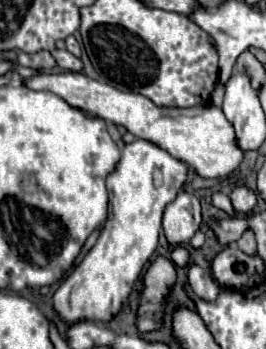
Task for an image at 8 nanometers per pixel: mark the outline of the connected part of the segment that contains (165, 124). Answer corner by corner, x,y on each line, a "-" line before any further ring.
72,71
48,73
48,75
40,73
40,75
26,79
24,85
34,91
56,93
70,107
84,111
88,117
98,117
98,119
126,127
134,137
152,141
154,145
166,149
172,157
196,169
200,177
208,177
208,179
228,177
244,161
244,151
238,145
234,127
230,125
230,121
226,121
226,115
222,113
222,109
214,105
188,107
188,109
156,107
148,97
140,93
124,93
84,73
72,73

